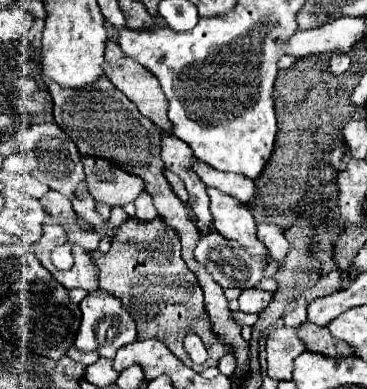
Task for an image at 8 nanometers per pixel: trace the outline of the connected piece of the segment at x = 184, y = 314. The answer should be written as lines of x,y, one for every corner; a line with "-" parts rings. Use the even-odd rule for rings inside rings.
160,218
152,222
128,220
112,238
110,252
100,254
98,250
94,250
90,252
90,256
98,266
100,288
116,294
116,298
124,302
124,308
132,314
132,318
136,318
138,340
156,338
164,342
186,366
196,372
218,366
220,356
234,350
214,332
210,316
204,310
202,288
180,256
180,238
172,228
160,222
-
188,332
196,332
206,344
208,360
204,364
194,364
186,354
184,338

